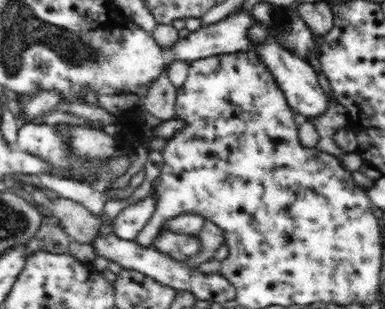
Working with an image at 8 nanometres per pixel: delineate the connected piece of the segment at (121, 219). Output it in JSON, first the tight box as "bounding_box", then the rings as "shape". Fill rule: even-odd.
{"bounding_box":[111,188,157,241],"shape":[[[153,188],[153,193],[149,197],[121,210],[111,224],[112,232],[123,240],[135,241],[137,234],[153,216],[155,204],[157,204],[157,195]]]}

